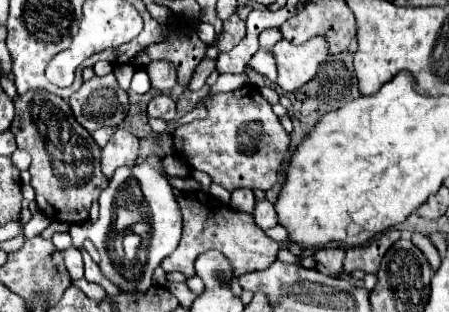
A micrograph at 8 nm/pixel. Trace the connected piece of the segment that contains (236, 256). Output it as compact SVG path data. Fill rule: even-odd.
M178 191L176 199L178 199L178 205L180 205L180 211L184 217L184 231L182 231L182 239L180 239L180 245L174 251L174 255L168 255L162 261L162 269L166 273L180 271L180 273L192 277L196 257L208 249L222 251L234 263L234 273L238 277L244 273L250 273L250 271L266 269L274 263L280 245L274 239L270 239L256 225L252 215L234 211L232 207L220 203L216 197L202 193L202 191Z

